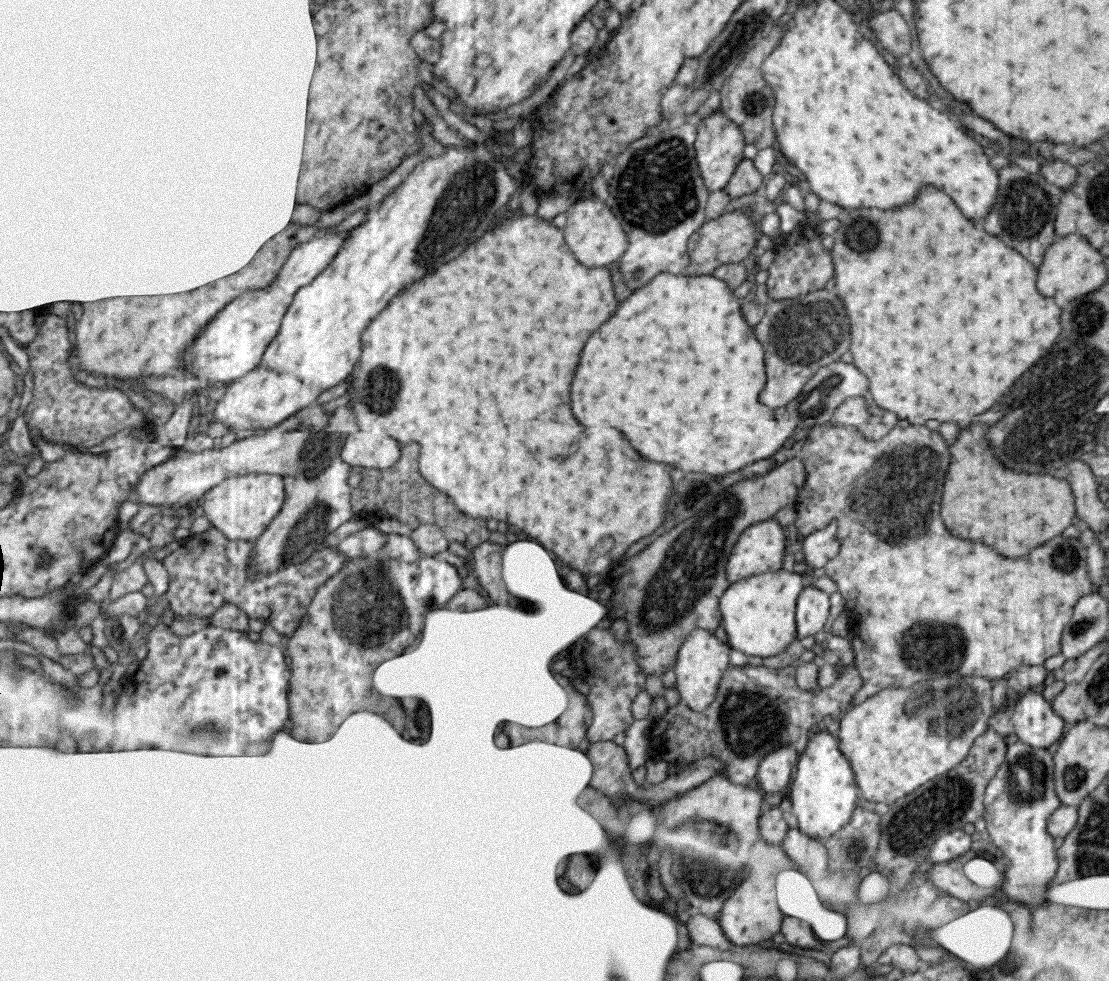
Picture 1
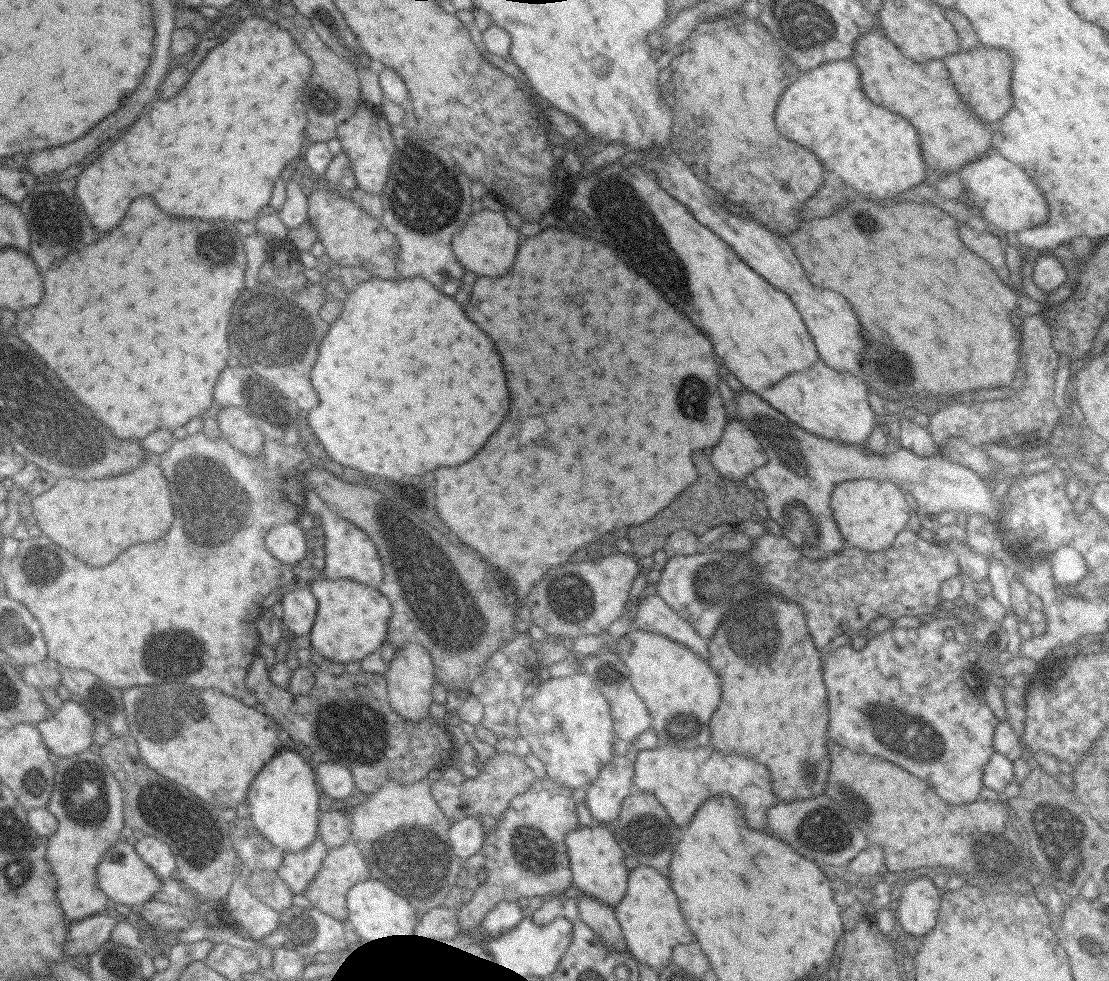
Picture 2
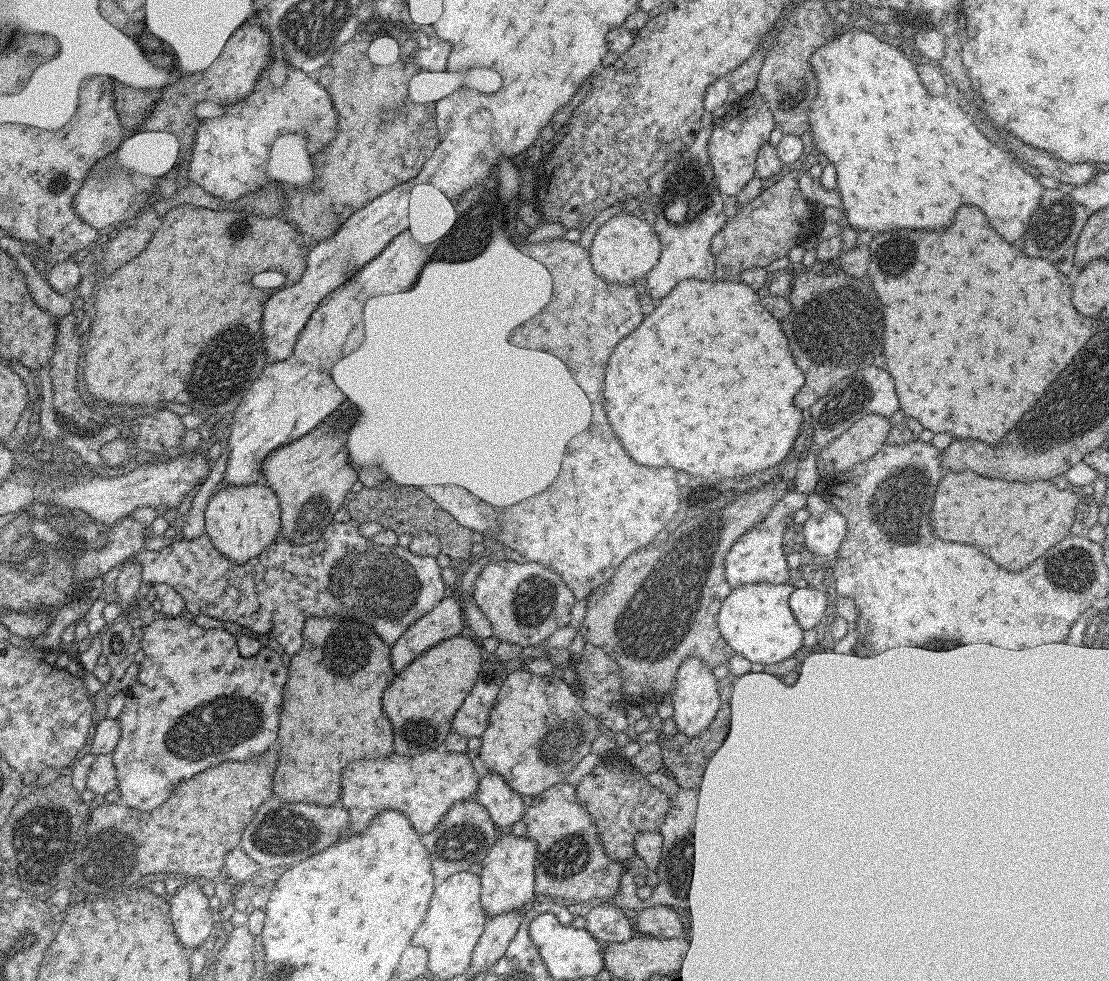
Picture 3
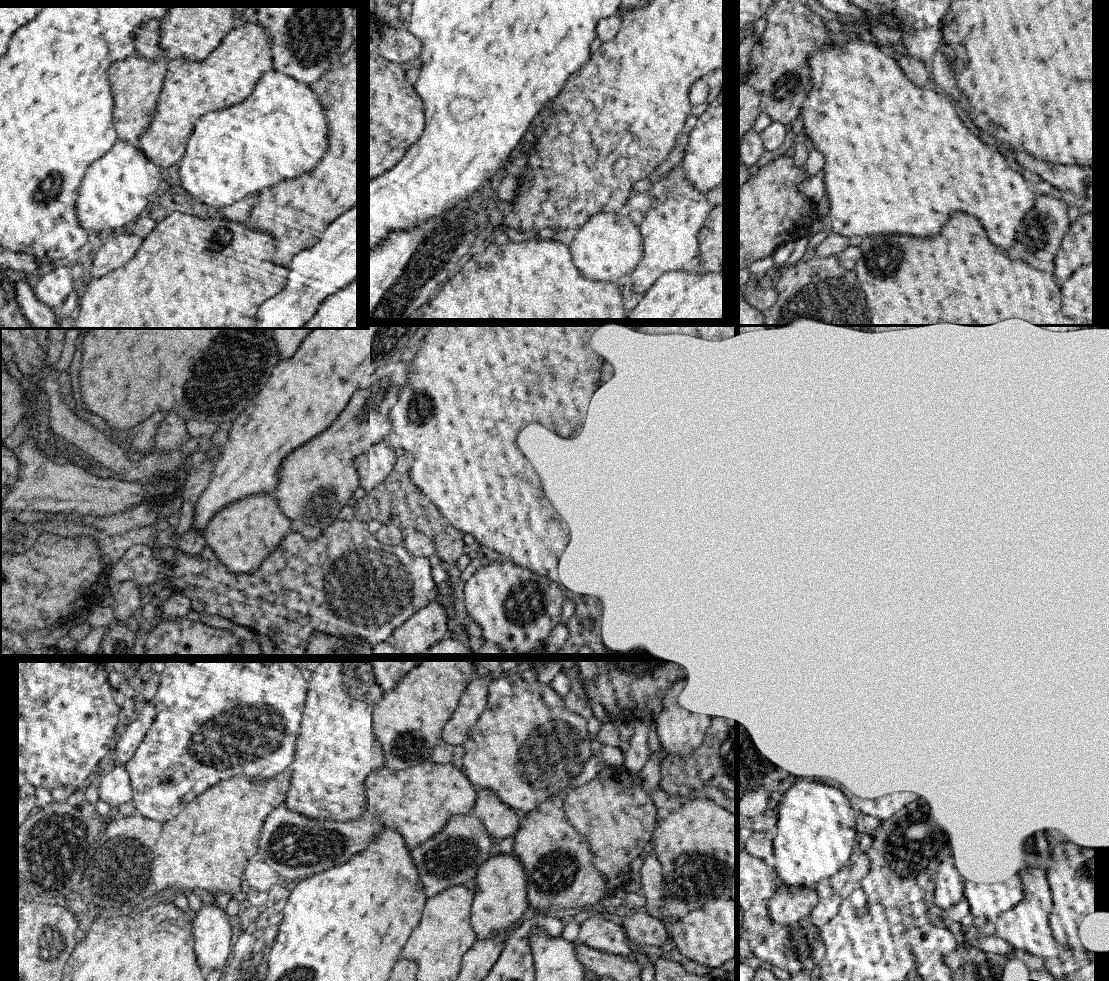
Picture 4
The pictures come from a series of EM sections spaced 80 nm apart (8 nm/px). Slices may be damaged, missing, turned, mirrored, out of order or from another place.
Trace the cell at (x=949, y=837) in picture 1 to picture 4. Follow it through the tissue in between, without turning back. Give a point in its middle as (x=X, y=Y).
(x=950, y=880)

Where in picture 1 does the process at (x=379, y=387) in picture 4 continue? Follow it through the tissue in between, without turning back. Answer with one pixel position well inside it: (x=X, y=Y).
(x=317, y=499)

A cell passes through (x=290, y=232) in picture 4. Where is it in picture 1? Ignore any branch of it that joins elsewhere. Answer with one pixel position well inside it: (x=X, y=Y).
(x=354, y=64)

